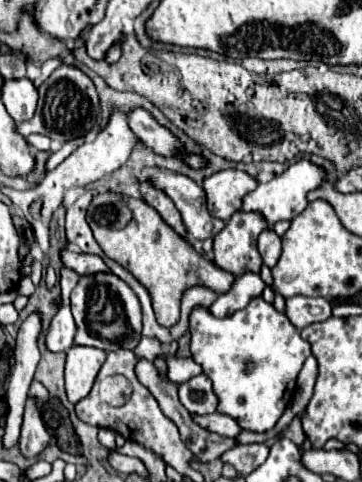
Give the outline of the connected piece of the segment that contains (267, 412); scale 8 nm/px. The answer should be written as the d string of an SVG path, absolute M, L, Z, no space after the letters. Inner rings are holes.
M254 297L246 309L236 311L232 317L216 319L208 309L194 309L190 315L190 351L192 359L202 365L204 373L212 379L214 391L220 399L218 413L238 421L240 429L266 433L274 429L284 409L296 393L296 377L302 369L302 363L310 355L310 343L300 337L300 331L288 321L288 317L274 309L272 303L266 303L262 297Z

